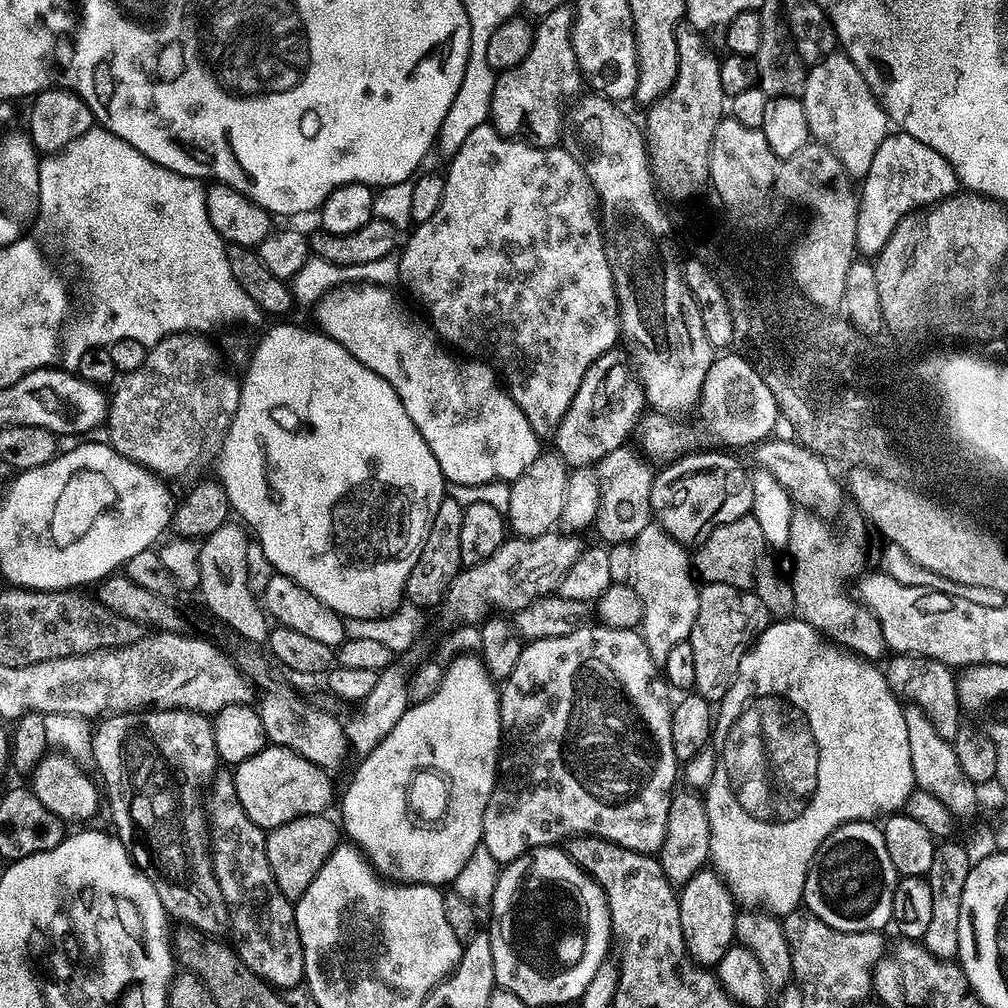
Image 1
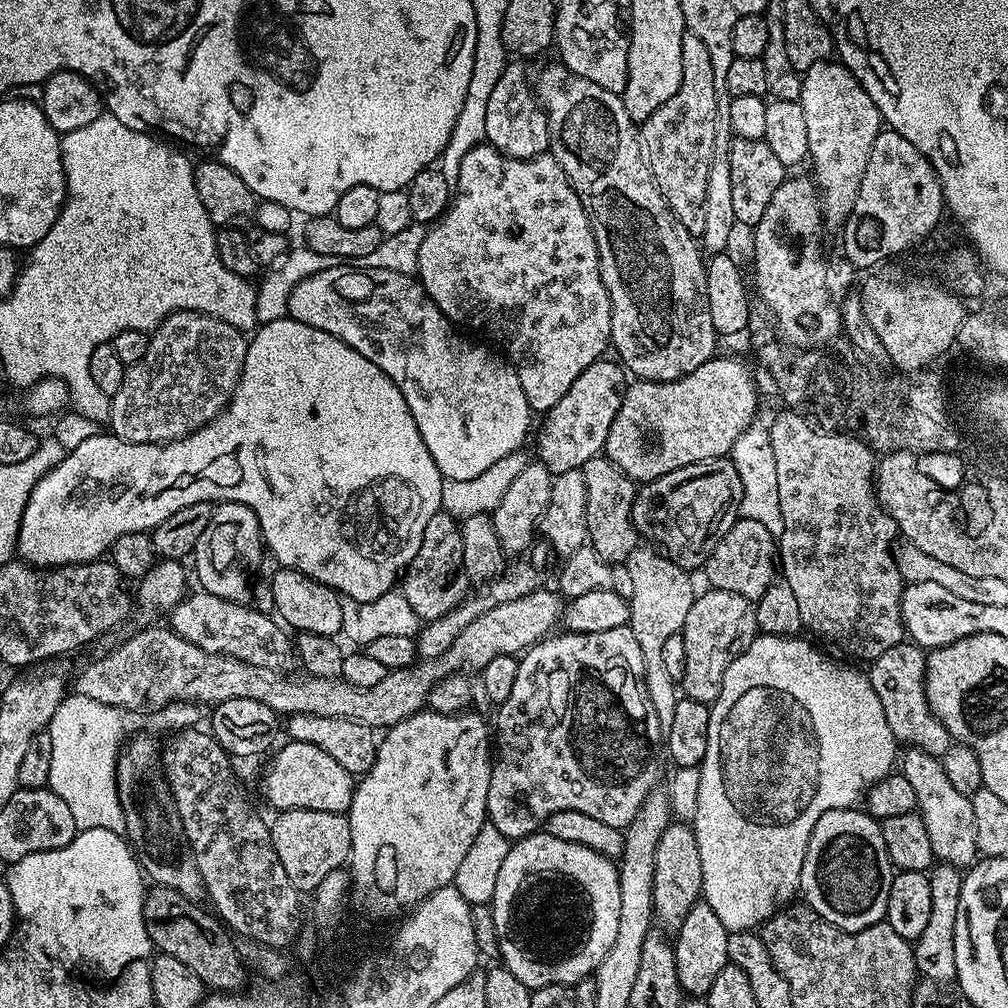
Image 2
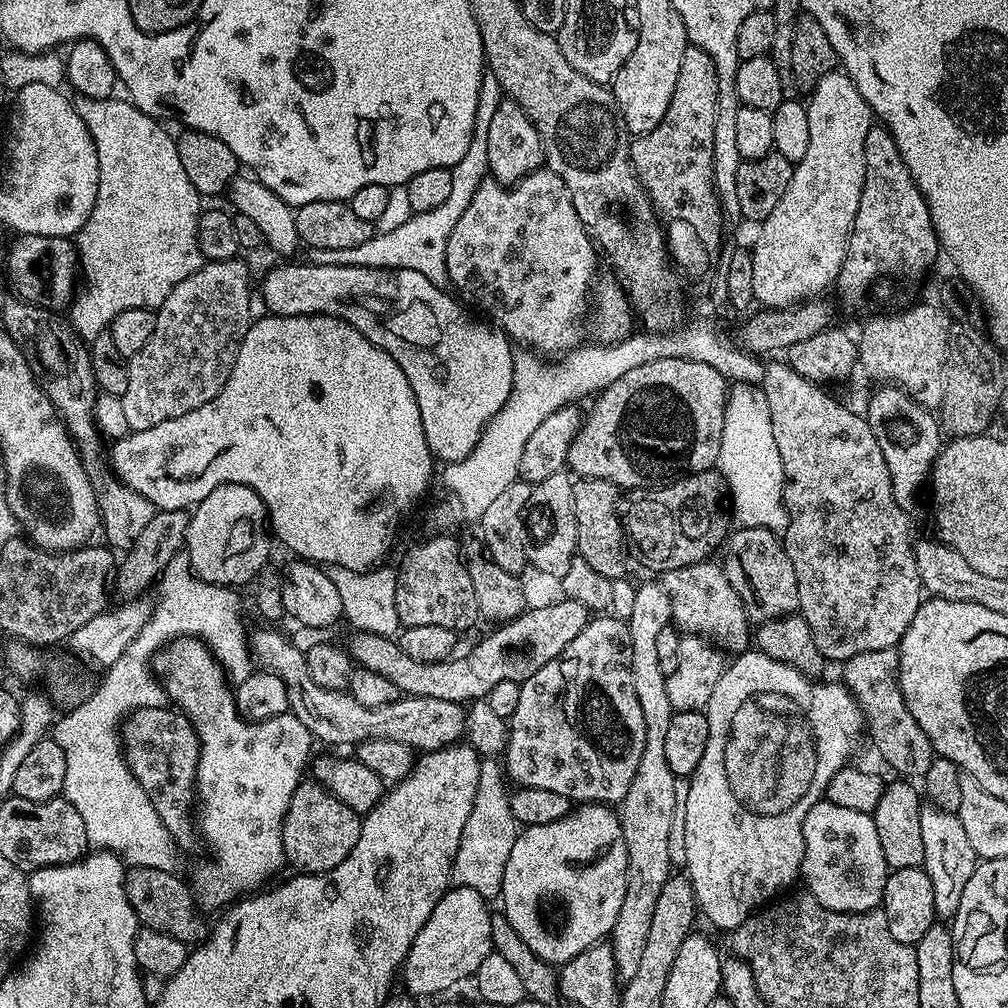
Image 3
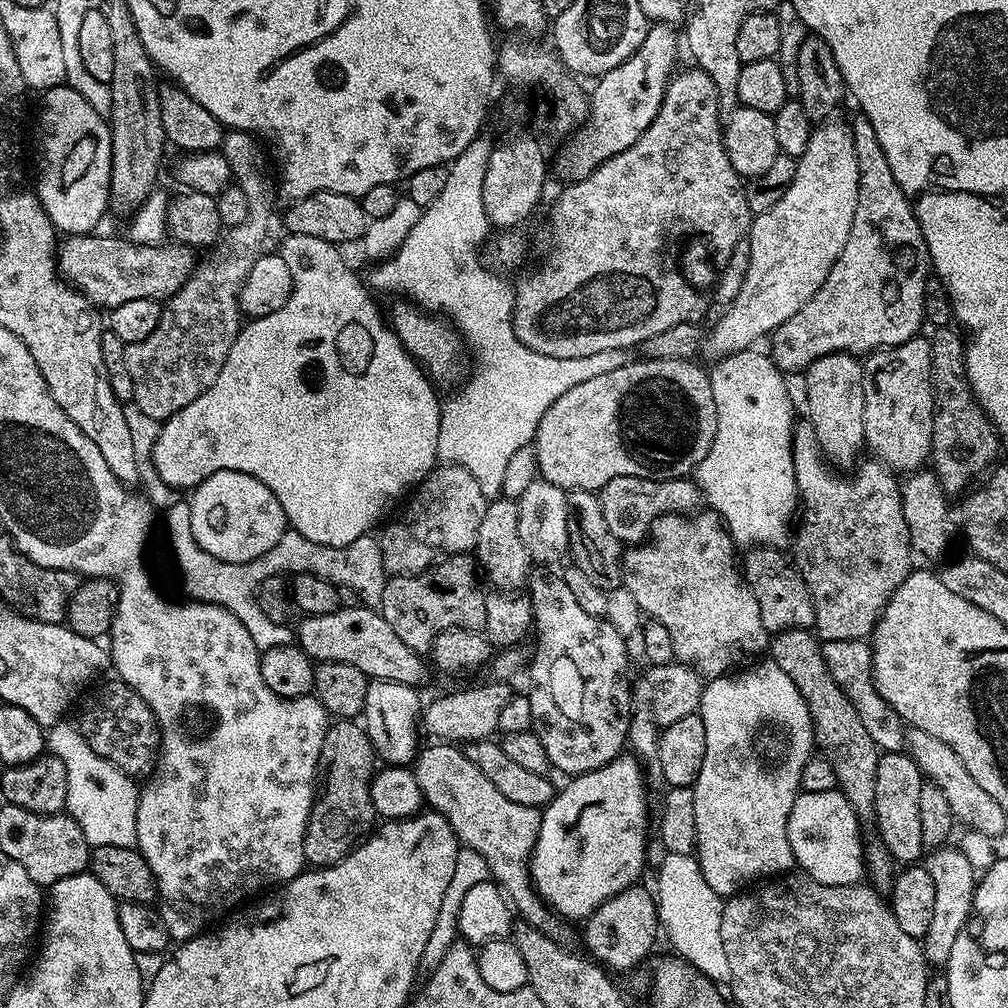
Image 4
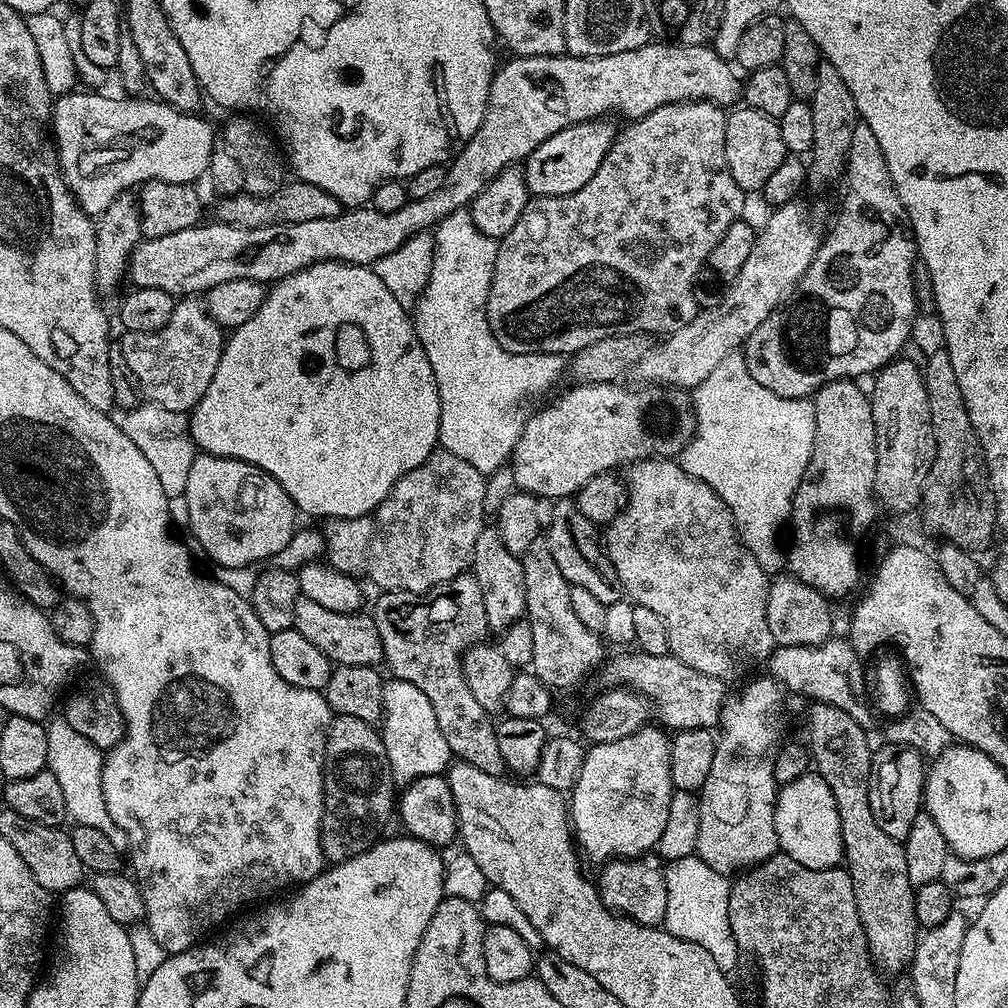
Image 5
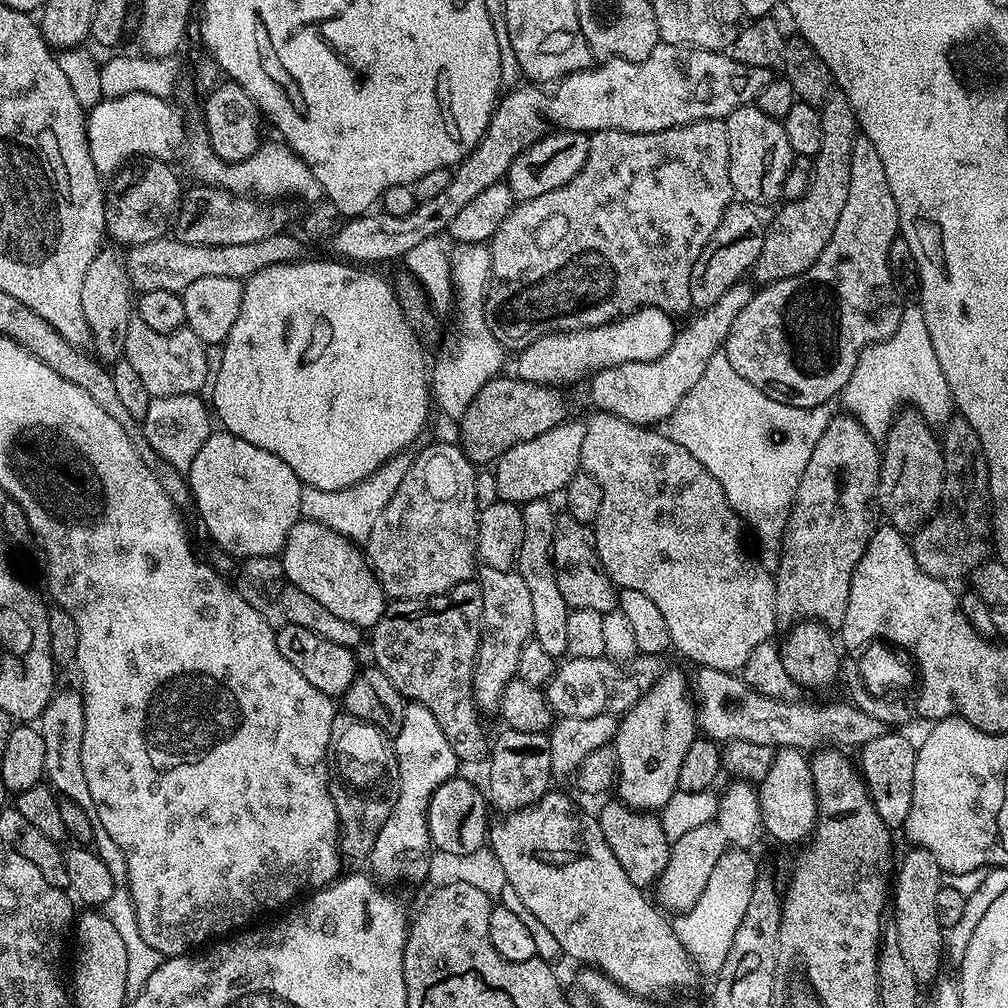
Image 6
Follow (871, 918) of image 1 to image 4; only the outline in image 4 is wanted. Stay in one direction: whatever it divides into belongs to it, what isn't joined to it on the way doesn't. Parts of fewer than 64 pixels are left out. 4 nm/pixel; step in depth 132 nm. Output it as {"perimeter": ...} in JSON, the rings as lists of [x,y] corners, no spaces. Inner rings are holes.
{"perimeter":[[[836,788],[817,792],[801,791],[790,810],[788,837],[792,859],[798,868],[800,864],[799,871],[803,875],[826,886],[858,884],[865,879],[866,844],[860,841],[860,820],[856,816],[859,816],[857,809],[852,808]]]}

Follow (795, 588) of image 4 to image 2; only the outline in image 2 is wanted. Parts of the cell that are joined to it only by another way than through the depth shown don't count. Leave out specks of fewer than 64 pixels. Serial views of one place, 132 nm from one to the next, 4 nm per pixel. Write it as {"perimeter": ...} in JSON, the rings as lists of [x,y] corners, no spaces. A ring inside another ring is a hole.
{"perimeter":[[[741,518],[734,526],[730,526],[728,533],[714,546],[702,572],[703,575],[708,575],[712,588],[742,594],[746,599],[755,602],[762,594],[766,594],[766,590],[777,575],[777,552],[777,541],[770,534],[770,530],[762,526],[762,522]]]}

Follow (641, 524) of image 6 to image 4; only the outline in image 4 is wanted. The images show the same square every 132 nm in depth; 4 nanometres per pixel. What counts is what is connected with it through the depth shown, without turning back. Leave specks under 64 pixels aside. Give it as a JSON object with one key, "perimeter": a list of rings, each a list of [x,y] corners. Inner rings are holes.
{"perimeter":[[[703,510],[704,512],[697,511],[695,514],[697,516],[692,516],[687,520],[687,515],[684,514],[665,514],[663,516],[659,516],[659,518],[652,524],[652,531],[650,533],[650,538],[645,540],[643,544],[638,544],[635,546],[628,546],[623,549],[622,552],[622,563],[624,565],[624,583],[623,587],[626,587],[630,590],[630,594],[634,594],[634,599],[638,602],[638,606],[640,607],[641,613],[645,617],[657,620],[658,622],[662,622],[662,626],[666,626],[666,631],[670,633],[670,639],[674,642],[674,654],[676,655],[676,660],[679,661],[681,664],[685,664],[687,668],[693,668],[694,671],[696,671],[697,674],[699,674],[702,678],[711,678],[714,676],[727,676],[729,673],[731,673],[733,670],[739,669],[741,667],[740,664],[743,662],[743,660],[748,660],[751,658],[751,656],[756,656],[759,654],[760,651],[767,649],[770,644],[770,633],[768,633],[764,627],[762,626],[762,614],[758,610],[758,602],[754,598],[754,594],[750,590],[750,586],[747,582],[744,580],[744,574],[741,568],[741,565],[738,563],[738,556],[736,560],[736,556],[732,551],[734,551],[734,545],[732,543],[732,537],[729,536],[727,528],[724,527],[723,520],[720,519],[719,516],[716,515],[715,512],[711,510]]]}

